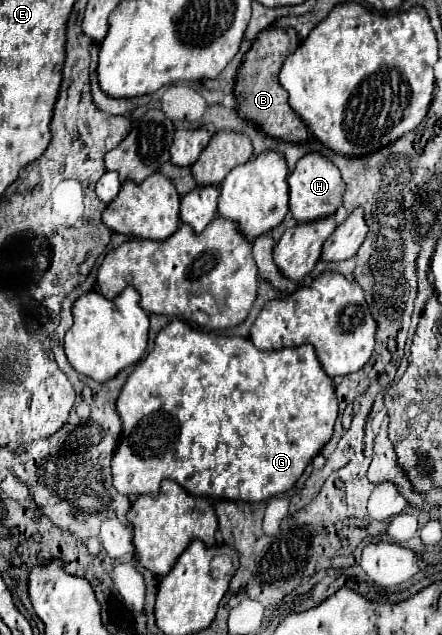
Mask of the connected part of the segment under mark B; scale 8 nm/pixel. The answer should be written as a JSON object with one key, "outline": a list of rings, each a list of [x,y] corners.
{"outline":[[[265,28],[257,40],[253,42],[251,50],[245,54],[241,70],[235,78],[235,96],[237,96],[237,110],[243,118],[253,120],[267,136],[283,138],[287,142],[305,142],[307,140],[307,126],[305,122],[291,110],[287,102],[287,92],[279,84],[279,70],[289,54],[299,48],[299,34],[293,28]]]}

